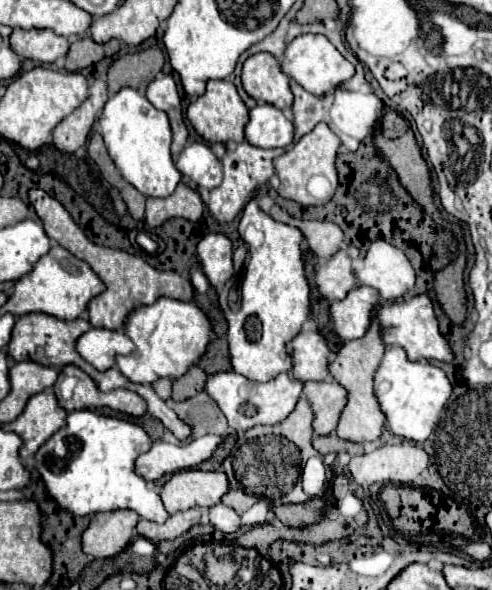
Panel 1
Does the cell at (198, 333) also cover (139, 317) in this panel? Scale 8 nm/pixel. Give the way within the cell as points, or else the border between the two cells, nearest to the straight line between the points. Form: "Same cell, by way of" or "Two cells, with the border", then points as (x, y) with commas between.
Same cell, by way of (164, 307)

